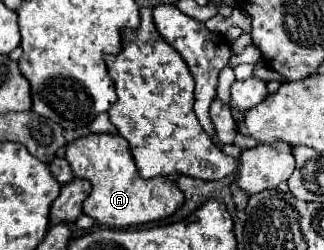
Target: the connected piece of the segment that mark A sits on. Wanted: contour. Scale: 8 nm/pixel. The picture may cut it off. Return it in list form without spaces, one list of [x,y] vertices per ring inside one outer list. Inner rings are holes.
[[[88,134],[68,144],[66,160],[72,166],[74,176],[86,178],[92,184],[90,196],[84,200],[84,212],[110,228],[126,228],[134,224],[146,224],[162,220],[176,212],[184,202],[180,188],[168,178],[144,180],[130,154],[130,144],[122,136]]]

